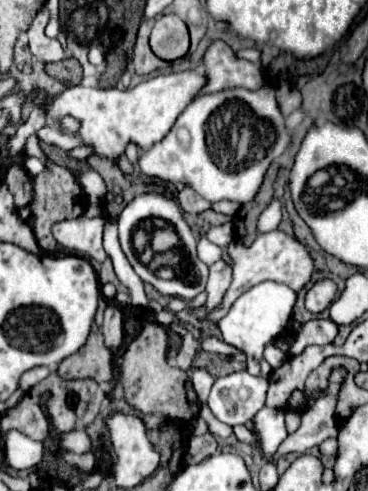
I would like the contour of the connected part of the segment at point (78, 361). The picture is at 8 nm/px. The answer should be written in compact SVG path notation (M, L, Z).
M97 324L91 326L91 334L85 346L81 346L75 354L67 356L59 364L57 372L65 380L93 378L99 384L113 380L113 352L103 344Z

